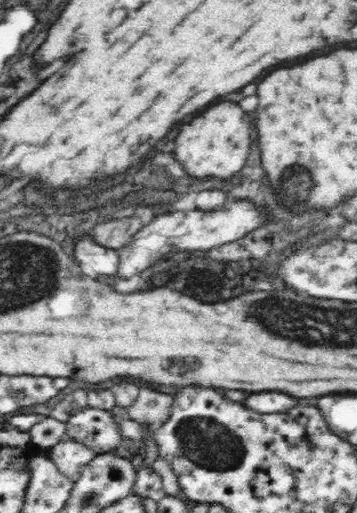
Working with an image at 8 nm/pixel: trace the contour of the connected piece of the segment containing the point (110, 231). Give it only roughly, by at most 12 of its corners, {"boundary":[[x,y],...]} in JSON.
{"boundary":[[131,216],[97,223],[86,235],[117,251],[141,226]]}

